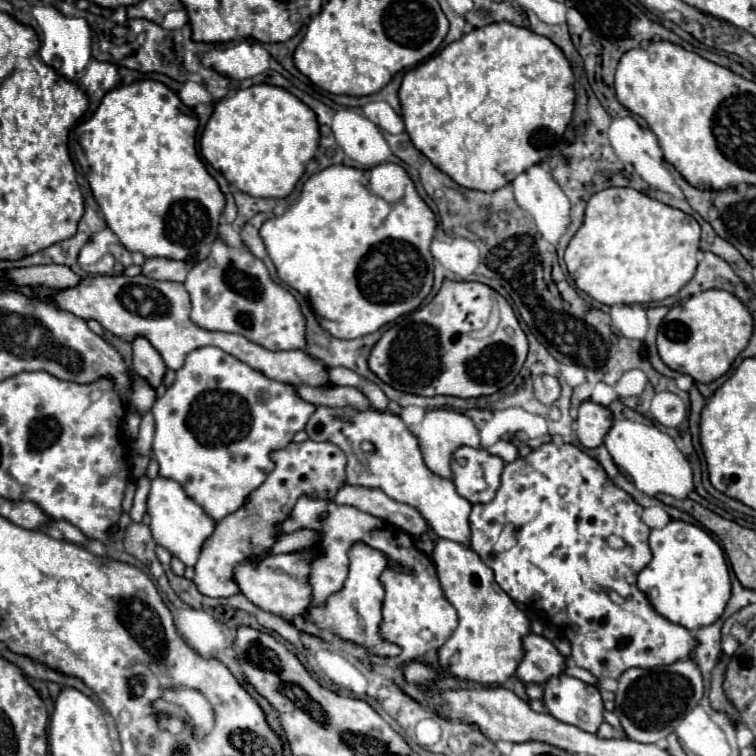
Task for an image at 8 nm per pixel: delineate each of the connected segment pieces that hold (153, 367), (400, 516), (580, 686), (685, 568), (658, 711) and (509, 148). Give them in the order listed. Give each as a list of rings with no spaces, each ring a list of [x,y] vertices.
[[[136,337],[132,341],[132,367],[140,377],[148,379],[152,387],[158,387],[166,373],[166,365],[162,357],[146,337]]]
[[[344,485],[338,491],[338,495],[334,497],[334,501],[338,505],[354,505],[374,517],[380,517],[380,519],[400,527],[402,531],[406,531],[410,535],[422,535],[428,531],[428,523],[420,515],[418,509],[390,499],[380,489],[364,489],[364,487]]]
[[[570,675],[546,681],[544,705],[558,721],[576,725],[588,733],[596,733],[604,723],[604,703],[600,691]]]
[[[670,521],[666,527],[650,531],[650,551],[652,561],[638,573],[638,587],[648,595],[654,609],[686,629],[712,625],[724,613],[732,591],[722,547],[702,527]]]
[[[692,659],[676,661],[666,667],[630,669],[618,679],[616,715],[620,717],[624,733],[640,743],[656,743],[668,737],[680,719],[692,711],[704,697],[704,683],[698,665]]]
[[[492,23],[462,35],[462,39],[410,69],[400,85],[400,103],[406,131],[418,151],[458,185],[496,191],[526,167],[542,163],[562,139],[574,109],[574,77],[562,49],[548,37],[512,23]]]

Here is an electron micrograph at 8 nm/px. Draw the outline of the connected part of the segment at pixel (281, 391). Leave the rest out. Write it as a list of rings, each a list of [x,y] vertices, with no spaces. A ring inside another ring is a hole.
[[[202,347],[192,351],[186,357],[186,363],[176,371],[174,383],[160,399],[156,399],[152,407],[152,415],[156,419],[152,451],[160,465],[160,477],[180,483],[194,503],[198,503],[214,521],[222,521],[266,481],[266,475],[274,469],[270,453],[286,447],[294,433],[306,427],[314,411],[316,405],[304,401],[296,393],[294,385],[268,379],[260,371],[248,367],[218,347]]]

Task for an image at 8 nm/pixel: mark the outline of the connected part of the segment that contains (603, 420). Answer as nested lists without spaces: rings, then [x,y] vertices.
[[[590,399],[584,401],[578,407],[578,417],[576,417],[578,441],[588,449],[602,445],[604,435],[612,427],[612,421],[614,421],[614,417],[608,407],[602,407]]]

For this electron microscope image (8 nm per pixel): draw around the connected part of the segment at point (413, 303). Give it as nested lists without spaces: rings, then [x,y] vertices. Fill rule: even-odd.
[[[380,163],[372,169],[330,165],[318,171],[304,183],[300,199],[284,215],[272,217],[262,225],[260,237],[276,265],[278,277],[310,299],[320,325],[338,339],[356,339],[414,311],[426,299],[434,283],[430,255],[434,231],[436,217],[418,195],[406,169],[396,163]]]

